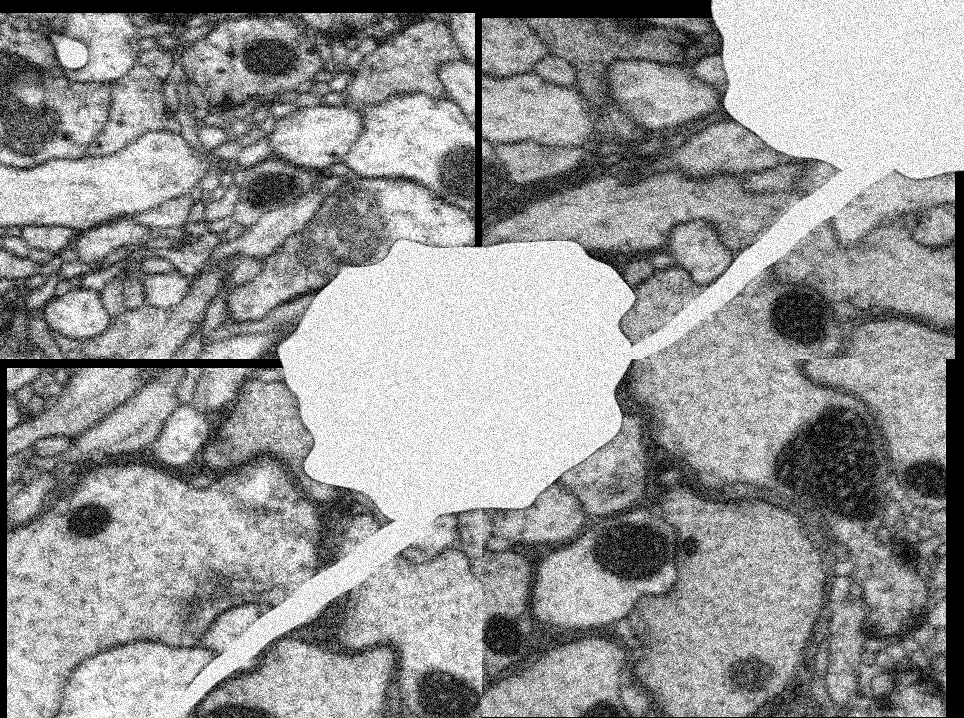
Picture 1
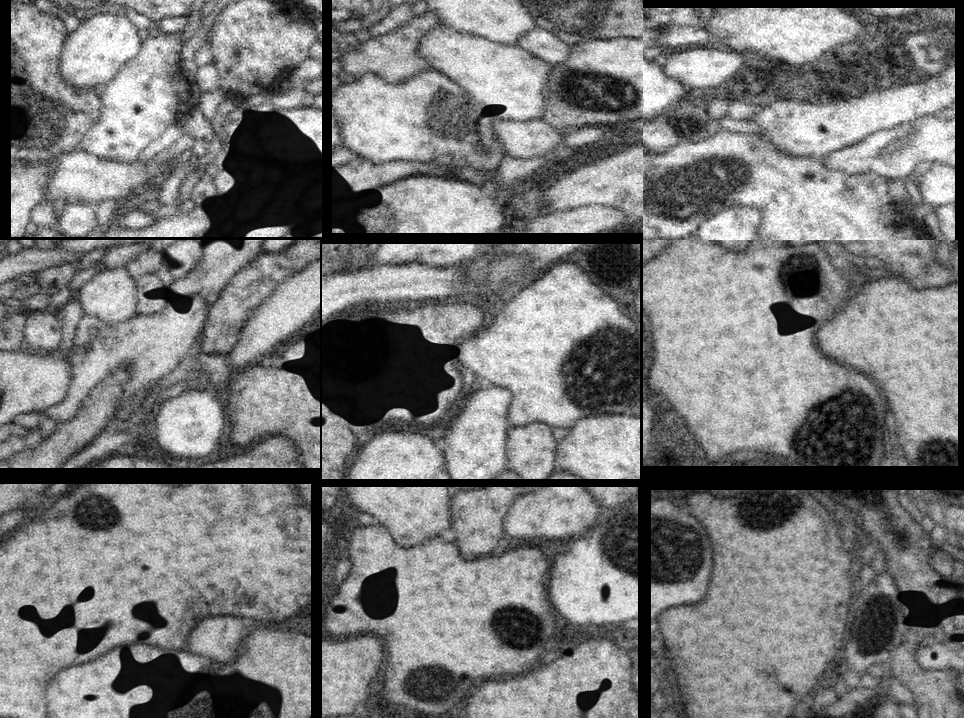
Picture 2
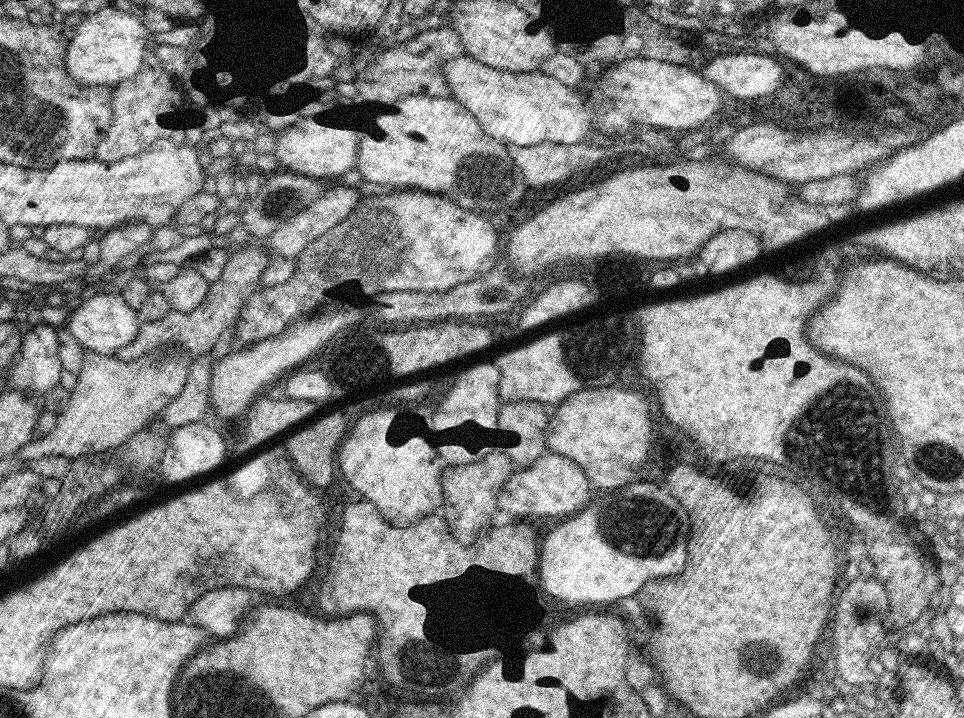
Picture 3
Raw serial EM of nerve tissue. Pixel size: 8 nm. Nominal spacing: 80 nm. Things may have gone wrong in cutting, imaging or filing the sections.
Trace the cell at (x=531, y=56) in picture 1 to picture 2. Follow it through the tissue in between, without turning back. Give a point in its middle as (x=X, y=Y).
(x=481, y=3)

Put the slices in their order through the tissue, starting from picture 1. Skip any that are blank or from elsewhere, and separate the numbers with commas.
1, 3, 2

